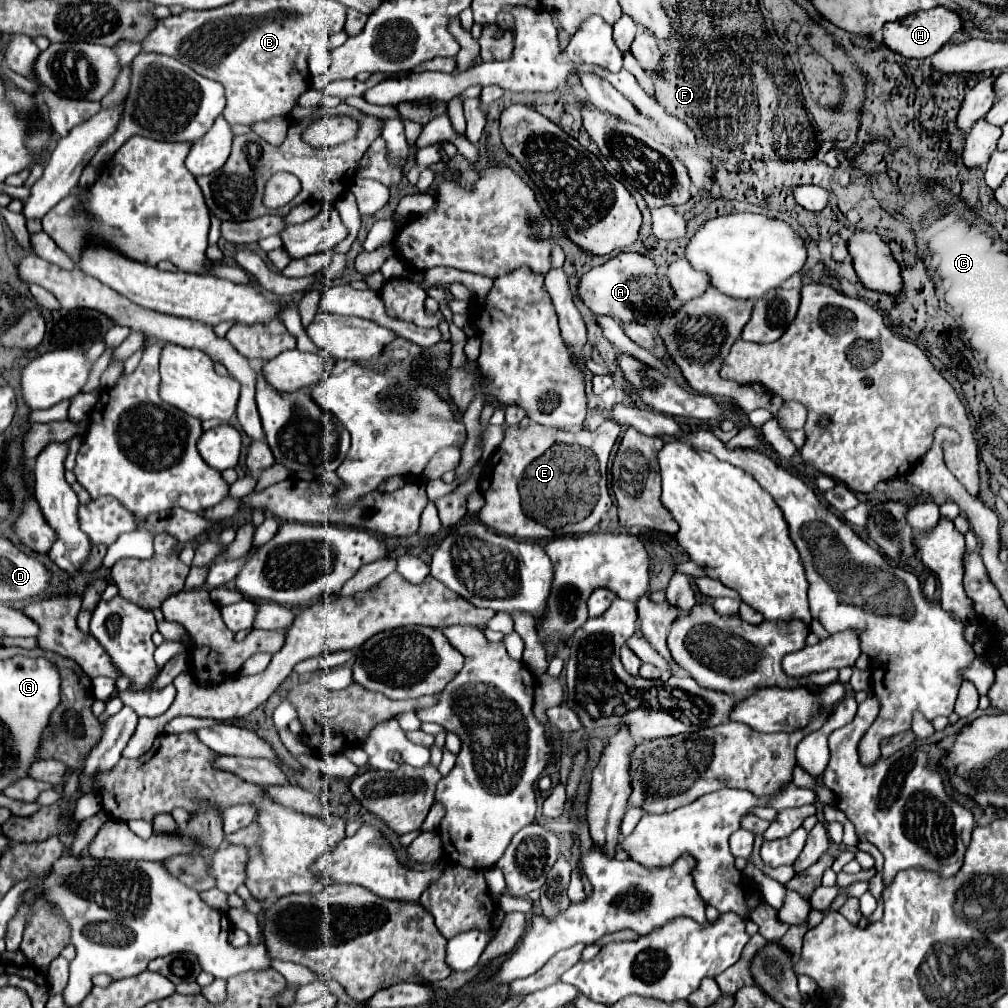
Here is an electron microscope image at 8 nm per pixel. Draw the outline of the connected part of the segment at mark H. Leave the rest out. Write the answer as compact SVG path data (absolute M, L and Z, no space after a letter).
M931 8L931 10L919 10L915 14L909 14L903 18L903 22L887 22L883 28L883 44L907 58L927 58L933 56L949 38L961 30L961 18L947 10L947 8Z

